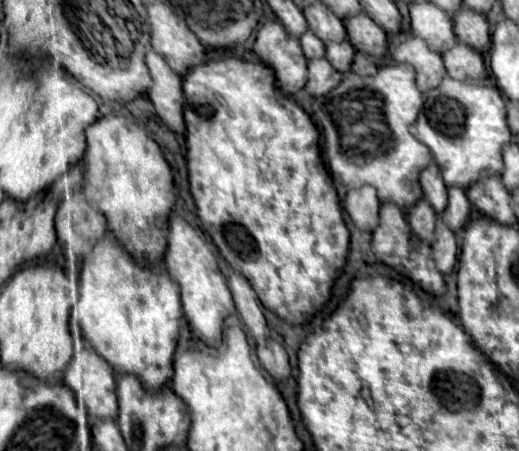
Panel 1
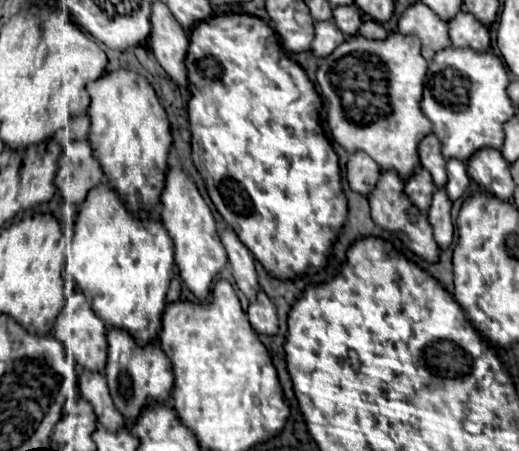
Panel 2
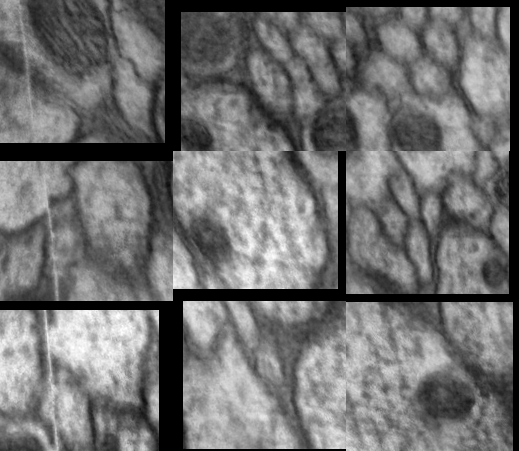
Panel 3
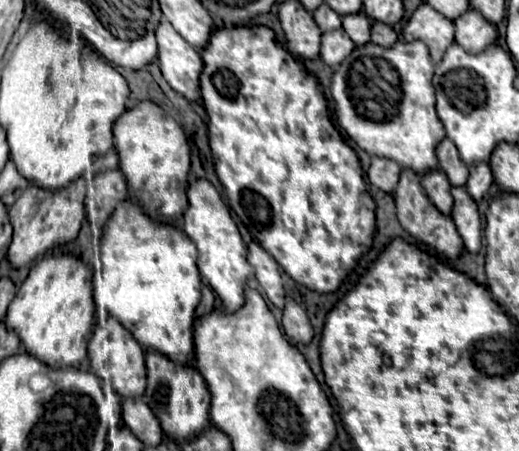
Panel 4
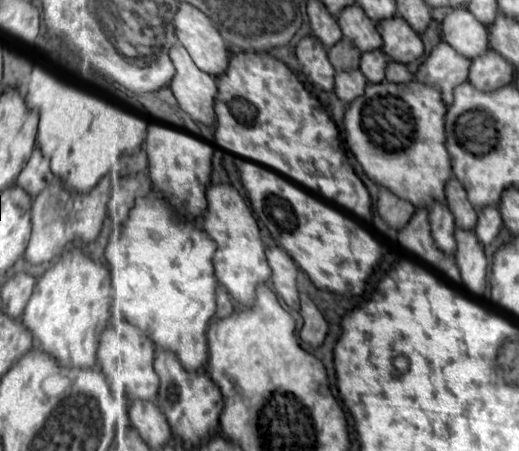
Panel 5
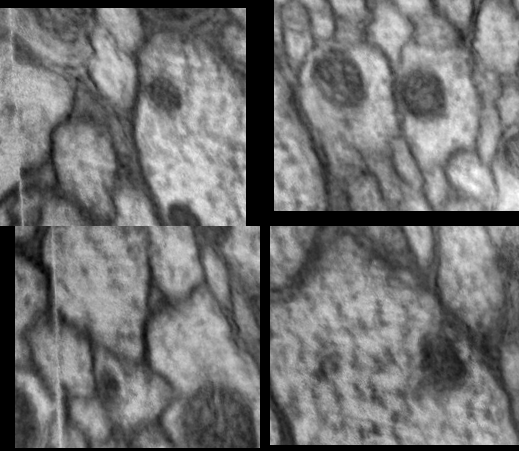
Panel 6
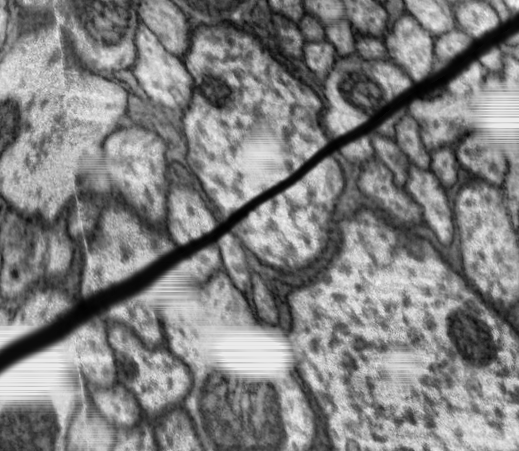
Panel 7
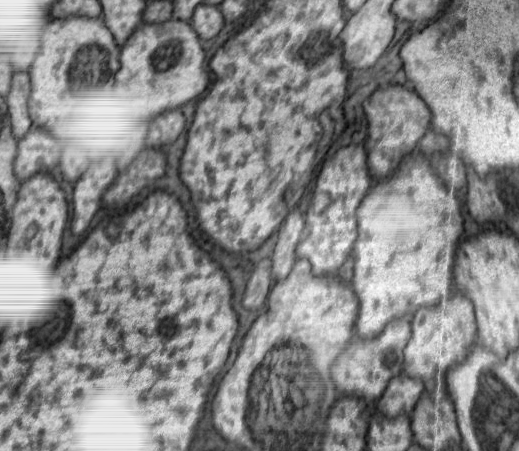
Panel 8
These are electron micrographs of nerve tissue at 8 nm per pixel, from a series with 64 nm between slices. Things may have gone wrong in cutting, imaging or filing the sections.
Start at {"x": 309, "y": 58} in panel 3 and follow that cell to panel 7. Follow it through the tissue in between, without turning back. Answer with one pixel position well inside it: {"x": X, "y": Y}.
{"x": 328, "y": 6}

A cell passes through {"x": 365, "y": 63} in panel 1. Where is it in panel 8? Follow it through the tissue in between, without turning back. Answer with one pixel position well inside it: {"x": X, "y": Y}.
{"x": 159, "y": 10}

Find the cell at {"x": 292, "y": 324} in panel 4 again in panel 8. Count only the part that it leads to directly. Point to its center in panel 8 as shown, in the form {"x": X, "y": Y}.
{"x": 259, "y": 283}

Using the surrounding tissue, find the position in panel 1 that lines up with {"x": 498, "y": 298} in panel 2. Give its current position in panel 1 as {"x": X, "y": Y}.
{"x": 505, "y": 318}

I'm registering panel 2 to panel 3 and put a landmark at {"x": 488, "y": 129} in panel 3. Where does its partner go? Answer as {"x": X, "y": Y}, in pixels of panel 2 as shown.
{"x": 518, "y": 81}

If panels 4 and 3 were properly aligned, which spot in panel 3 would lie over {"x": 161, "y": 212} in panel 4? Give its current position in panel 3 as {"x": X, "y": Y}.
{"x": 121, "y": 255}

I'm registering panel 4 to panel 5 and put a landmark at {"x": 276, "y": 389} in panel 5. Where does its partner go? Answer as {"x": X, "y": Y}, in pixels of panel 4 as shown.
{"x": 263, "y": 373}

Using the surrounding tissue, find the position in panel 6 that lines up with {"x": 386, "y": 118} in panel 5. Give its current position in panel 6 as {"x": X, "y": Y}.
{"x": 335, "y": 85}

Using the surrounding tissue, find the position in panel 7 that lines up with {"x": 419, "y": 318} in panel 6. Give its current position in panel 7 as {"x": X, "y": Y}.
{"x": 447, "y": 305}

